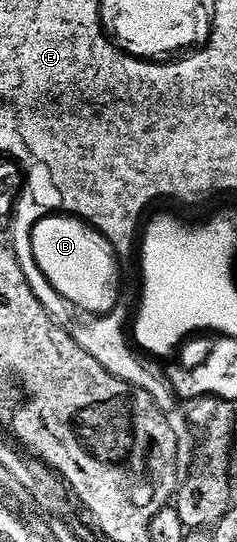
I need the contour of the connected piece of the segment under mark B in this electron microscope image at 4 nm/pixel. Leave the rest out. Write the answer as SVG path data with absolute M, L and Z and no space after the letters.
M51 212L38 218L31 230L31 252L38 270L48 278L48 283L63 300L91 306L93 309L113 309L116 288L121 288L117 280L114 245L95 226L78 218L75 214Z

